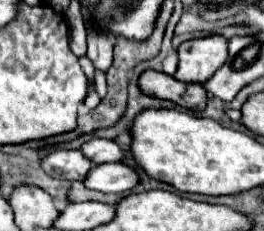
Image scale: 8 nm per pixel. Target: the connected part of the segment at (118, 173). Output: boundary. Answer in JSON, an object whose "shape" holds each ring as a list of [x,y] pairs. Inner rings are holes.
{"shape":[[[120,162],[92,166],[82,184],[98,192],[128,192],[136,186],[138,174]]]}

